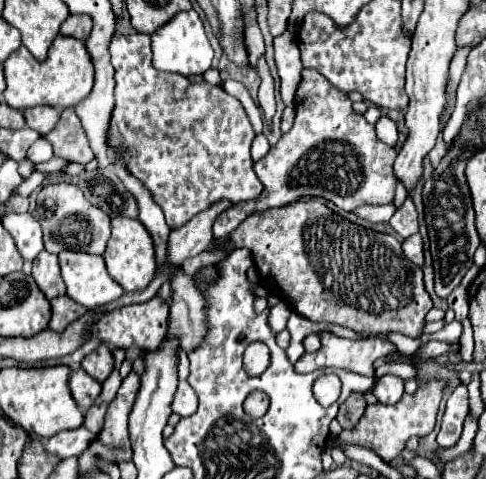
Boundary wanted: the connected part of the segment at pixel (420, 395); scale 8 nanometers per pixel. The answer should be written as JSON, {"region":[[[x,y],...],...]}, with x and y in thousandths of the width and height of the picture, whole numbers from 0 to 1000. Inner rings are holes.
{"region":[[[860,791],[860,812],[848,825],[831,820],[819,841],[802,850],[782,846],[782,841],[757,846],[737,887],[724,900],[704,900],[700,916],[712,925],[737,925],[745,933],[757,933],[774,950],[782,950],[794,967],[802,967],[831,937],[831,925],[844,912],[872,912],[889,900],[889,887],[897,883],[897,862],[901,862],[918,808],[922,800],[914,791],[885,791],[885,795]]]}

